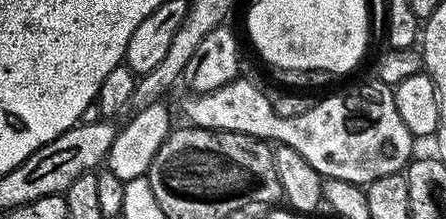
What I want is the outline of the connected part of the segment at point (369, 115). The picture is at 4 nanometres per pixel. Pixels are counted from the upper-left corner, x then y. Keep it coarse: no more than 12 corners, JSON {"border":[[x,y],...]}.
{"border":[[392,86],[320,97],[271,134],[322,179],[406,171],[416,139]]}

